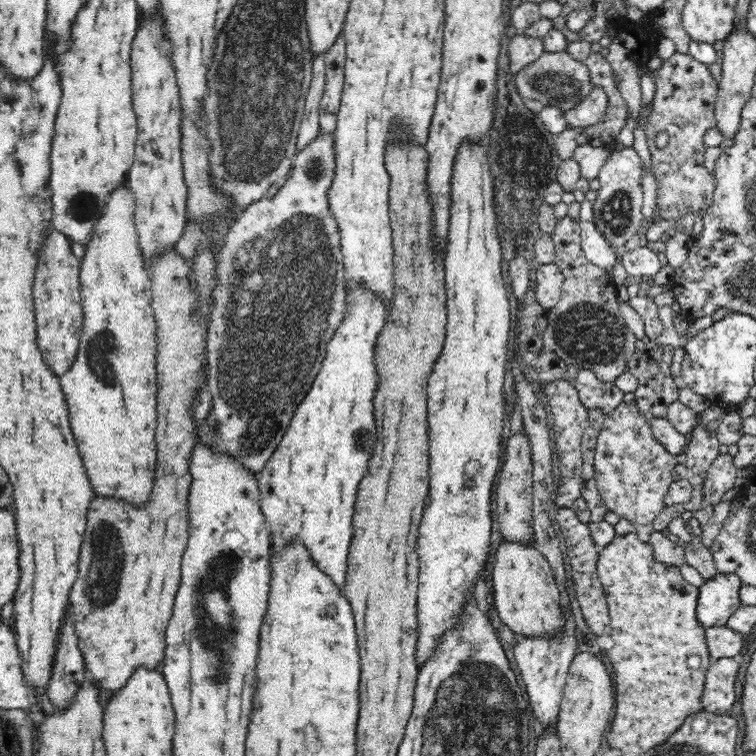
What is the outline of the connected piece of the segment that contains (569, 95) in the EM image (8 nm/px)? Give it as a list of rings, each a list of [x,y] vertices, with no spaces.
[[[563,52],[542,53],[532,64],[514,76],[514,83],[518,94],[524,99],[538,100],[544,106],[556,106],[562,111],[575,108],[586,96],[593,90],[590,83],[590,71],[585,63],[576,61],[570,57],[570,54]]]

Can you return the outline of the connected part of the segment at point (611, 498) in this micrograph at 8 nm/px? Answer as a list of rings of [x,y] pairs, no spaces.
[[[635,400],[631,403],[620,403],[608,416],[605,417],[602,430],[597,436],[595,446],[594,478],[602,500],[608,510],[620,518],[628,520],[640,531],[640,541],[649,543],[653,530],[653,520],[664,510],[664,497],[668,494],[673,483],[672,471],[677,465],[674,456],[652,436],[650,421],[653,416],[645,416],[638,412]]]

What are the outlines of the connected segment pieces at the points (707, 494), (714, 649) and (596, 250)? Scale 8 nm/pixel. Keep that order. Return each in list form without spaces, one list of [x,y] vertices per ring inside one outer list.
[[[719,454],[718,458],[710,465],[703,482],[704,504],[718,504],[722,496],[734,486],[734,480],[740,470],[733,463],[732,455]]]
[[[710,626],[710,628],[705,629],[705,634],[710,656],[714,660],[734,658],[734,656],[740,654],[744,638],[746,638],[743,634],[734,632],[727,626],[718,626],[718,628]]]
[[[584,199],[580,203],[579,218],[581,247],[586,258],[610,272],[616,262],[616,250],[595,227],[592,202]]]

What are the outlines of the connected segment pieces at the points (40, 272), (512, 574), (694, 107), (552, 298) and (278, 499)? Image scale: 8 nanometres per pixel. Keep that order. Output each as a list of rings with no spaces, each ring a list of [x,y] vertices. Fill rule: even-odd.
[[[50,230],[40,248],[32,285],[36,323],[36,342],[43,361],[56,376],[68,372],[78,354],[83,323],[80,261],[72,253],[71,242],[61,232]]]
[[[502,541],[494,556],[492,570],[494,587],[494,604],[498,616],[516,634],[522,635],[547,634],[558,638],[564,630],[564,611],[562,611],[561,593],[556,587],[554,571],[547,559],[537,549],[536,544],[522,547],[508,541]]]
[[[675,54],[662,61],[659,70],[651,71],[656,83],[653,112],[645,125],[647,144],[651,152],[651,169],[656,180],[656,220],[679,220],[686,212],[703,214],[714,202],[715,175],[704,167],[704,134],[716,125],[715,104],[718,83],[706,65],[696,61],[690,54]],[[659,132],[668,133],[670,140],[664,148],[656,147],[654,139]]]
[[[555,263],[542,264],[536,270],[534,294],[540,306],[554,308],[561,297],[564,277]]]
[[[354,286],[354,288],[348,288],[346,294],[346,312],[344,312],[344,318],[342,318],[341,324],[338,326],[337,331],[334,332],[334,336],[330,338],[328,344],[326,344],[326,356],[322,360],[322,367],[320,368],[314,382],[308,391],[308,394],[304,397],[304,400],[297,406],[294,416],[291,418],[287,431],[284,433],[280,444],[277,444],[277,449],[272,453],[272,456],[268,459],[268,462],[264,465],[264,468],[259,472],[257,479],[259,482],[260,491],[260,506],[265,521],[272,529],[271,534],[271,549],[282,550],[289,543],[300,540],[300,543],[306,547],[310,552],[312,561],[316,563],[318,567],[326,576],[332,579],[338,589],[344,590],[344,582],[346,582],[346,570],[348,568],[348,556],[350,544],[354,534],[354,528],[352,526],[352,516],[354,516],[354,506],[356,506],[356,496],[358,496],[358,484],[360,480],[364,478],[366,470],[368,470],[368,460],[372,458],[372,452],[374,452],[374,446],[376,446],[376,423],[374,423],[374,392],[376,392],[376,386],[378,386],[378,369],[376,369],[376,355],[374,355],[374,346],[376,346],[376,340],[378,340],[378,334],[380,330],[384,329],[386,325],[387,309],[383,303],[383,298],[376,296],[369,288],[363,288],[363,286]]]

